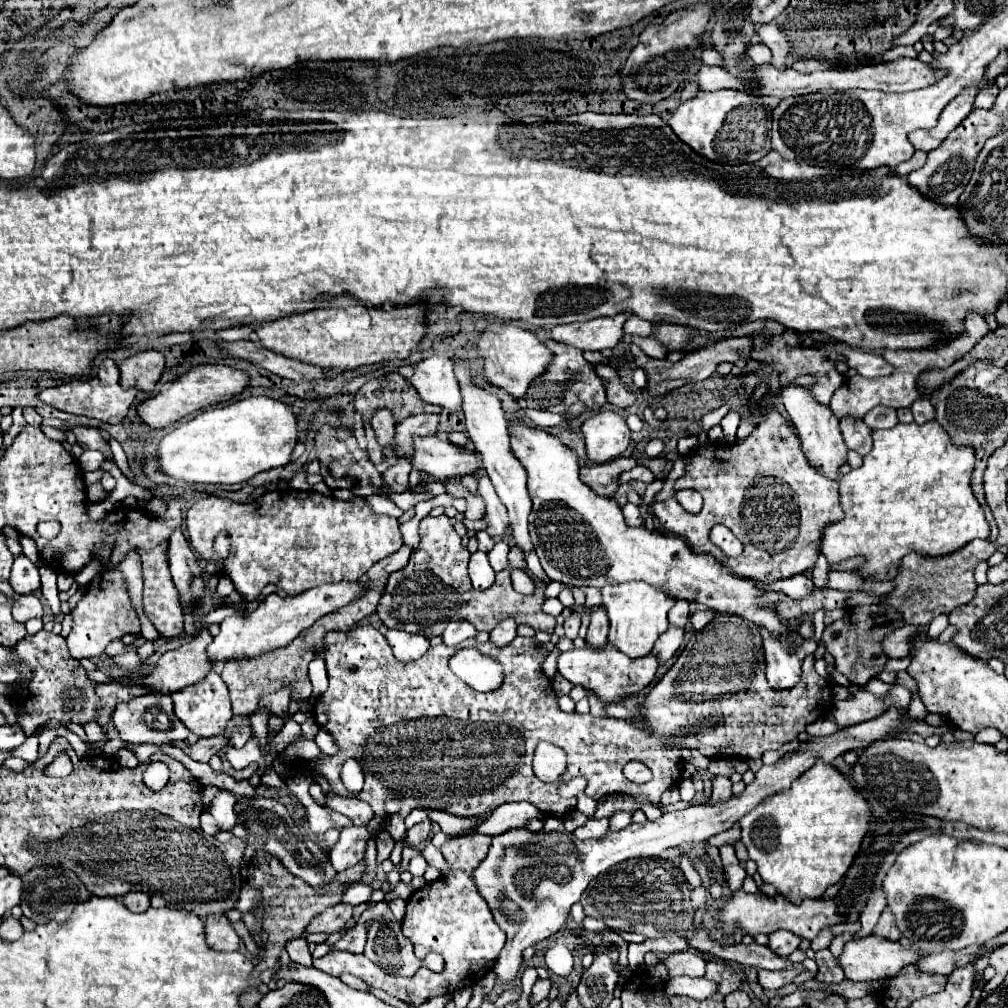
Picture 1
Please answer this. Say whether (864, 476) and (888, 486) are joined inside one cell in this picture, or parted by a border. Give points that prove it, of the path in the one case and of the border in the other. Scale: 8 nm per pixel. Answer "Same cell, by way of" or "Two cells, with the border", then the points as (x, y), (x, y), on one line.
Same cell, by way of (880, 470)

